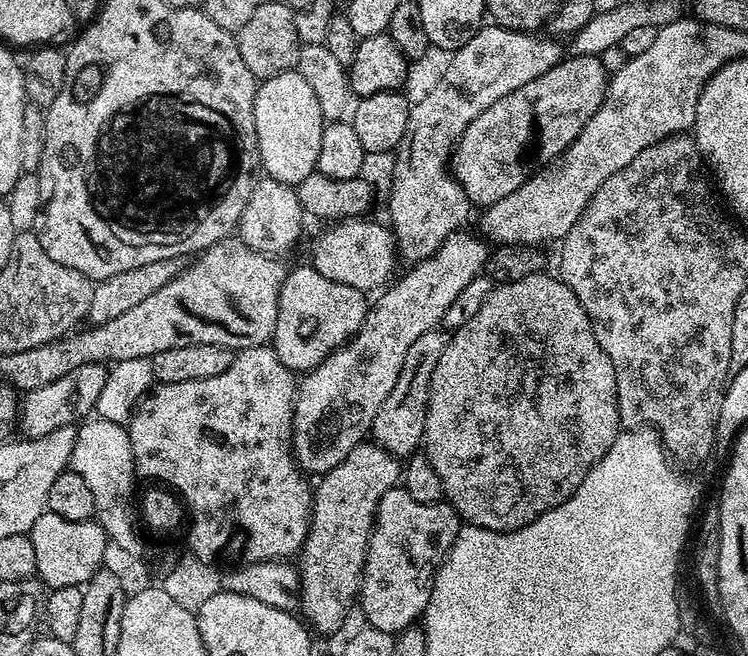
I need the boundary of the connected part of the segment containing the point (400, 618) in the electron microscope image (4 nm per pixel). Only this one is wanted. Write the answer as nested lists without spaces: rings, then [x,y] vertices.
[[[403,486],[382,494],[368,539],[364,576],[360,579],[358,593],[358,608],[360,604],[367,624],[378,626],[378,630],[399,634],[423,617],[436,581],[436,571],[452,549],[461,527],[460,517],[447,502],[414,502]]]

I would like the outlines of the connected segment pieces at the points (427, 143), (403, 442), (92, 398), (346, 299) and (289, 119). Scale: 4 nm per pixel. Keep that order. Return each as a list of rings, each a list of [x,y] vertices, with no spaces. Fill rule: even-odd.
[[[495,22],[485,23],[470,38],[470,42],[451,53],[449,60],[452,61],[445,68],[440,81],[417,104],[415,101],[409,107],[406,134],[400,147],[394,152],[396,165],[392,168],[392,197],[388,200],[388,216],[392,219],[390,231],[401,261],[408,260],[407,263],[413,265],[419,260],[430,258],[444,244],[449,234],[467,225],[464,223],[468,220],[468,211],[473,211],[474,205],[468,200],[468,195],[464,193],[460,183],[452,176],[452,151],[462,138],[466,126],[470,126],[470,122],[474,122],[474,118],[478,118],[482,110],[490,110],[490,106],[494,106],[498,98],[506,98],[506,94],[518,90],[518,86],[534,82],[534,78],[546,74],[546,70],[565,59],[566,48],[559,39],[540,35],[544,34],[516,32],[513,28],[504,28]]]
[[[433,330],[414,341],[414,346],[406,350],[406,362],[402,362],[402,374],[398,374],[394,390],[390,390],[374,418],[371,439],[394,457],[407,458],[421,447],[430,398],[430,378],[434,374],[434,366],[438,366],[438,358],[442,358],[442,350],[446,350],[448,337],[449,333],[443,330]]]
[[[87,364],[78,366],[78,370],[70,370],[70,374],[46,386],[38,386],[33,392],[23,393],[18,404],[18,428],[20,424],[24,431],[21,433],[27,439],[33,440],[67,424],[76,424],[81,418],[87,417],[95,409],[98,394],[102,394],[102,386],[106,386],[107,377],[108,368],[105,365]]]
[[[311,266],[296,268],[284,277],[284,284],[280,288],[278,298],[278,322],[276,332],[270,341],[271,347],[275,348],[282,366],[286,366],[293,374],[309,372],[311,368],[317,368],[327,356],[340,348],[350,340],[354,333],[362,326],[370,307],[369,297],[358,291],[354,286],[342,286],[342,282],[330,282],[318,274],[318,270]]]
[[[293,70],[272,76],[257,87],[254,102],[256,145],[260,151],[260,164],[271,179],[283,184],[298,185],[302,178],[316,171],[318,145],[322,142],[325,126],[322,106],[314,98],[314,90],[299,72]]]

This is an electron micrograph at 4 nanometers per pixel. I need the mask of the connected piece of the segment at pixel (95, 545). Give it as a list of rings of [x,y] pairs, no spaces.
[[[47,510],[34,522],[30,535],[34,542],[36,576],[49,589],[87,584],[94,573],[101,571],[104,551],[110,548],[108,536],[95,519],[74,522]]]

